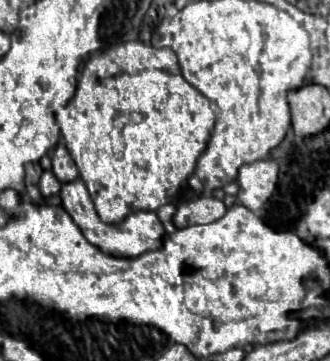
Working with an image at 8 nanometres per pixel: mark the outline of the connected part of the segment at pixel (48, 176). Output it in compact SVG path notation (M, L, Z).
M44 172L40 182L38 182L38 188L42 192L42 196L54 196L54 194L60 194L60 188L62 188L62 182L52 174L52 172Z

